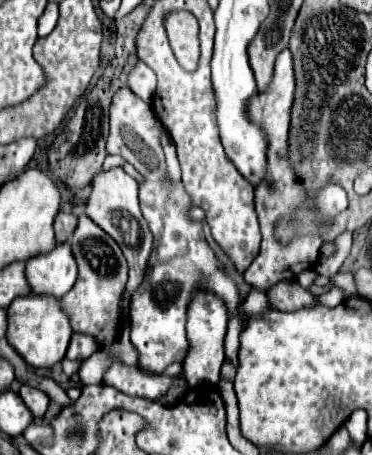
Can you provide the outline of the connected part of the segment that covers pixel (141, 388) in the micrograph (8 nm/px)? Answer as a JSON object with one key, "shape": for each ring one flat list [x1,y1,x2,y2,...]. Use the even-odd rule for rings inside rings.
{"shape":[[114,362,110,366,110,370,104,374,104,382,108,386,118,388,124,394,156,400,156,398,166,394,166,390,172,386,174,378,168,378,168,376,146,376,134,366,124,366,120,362]]}

